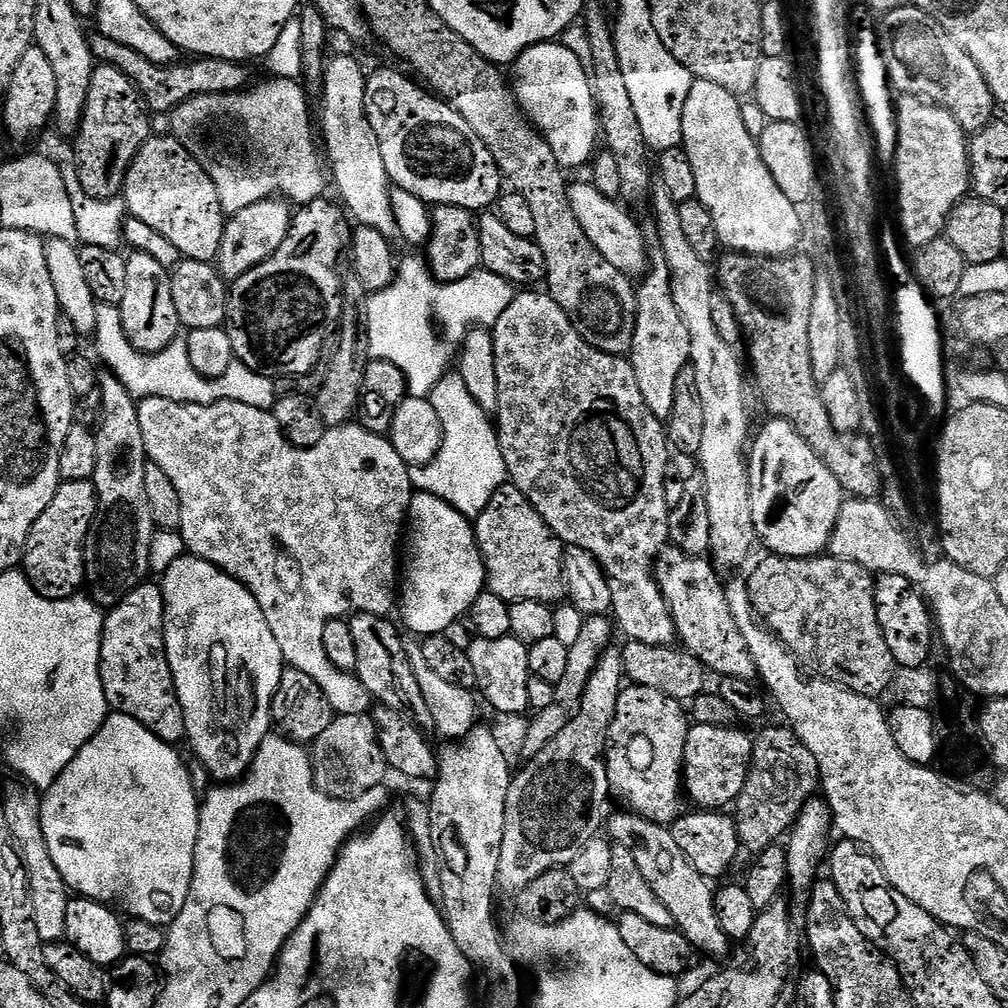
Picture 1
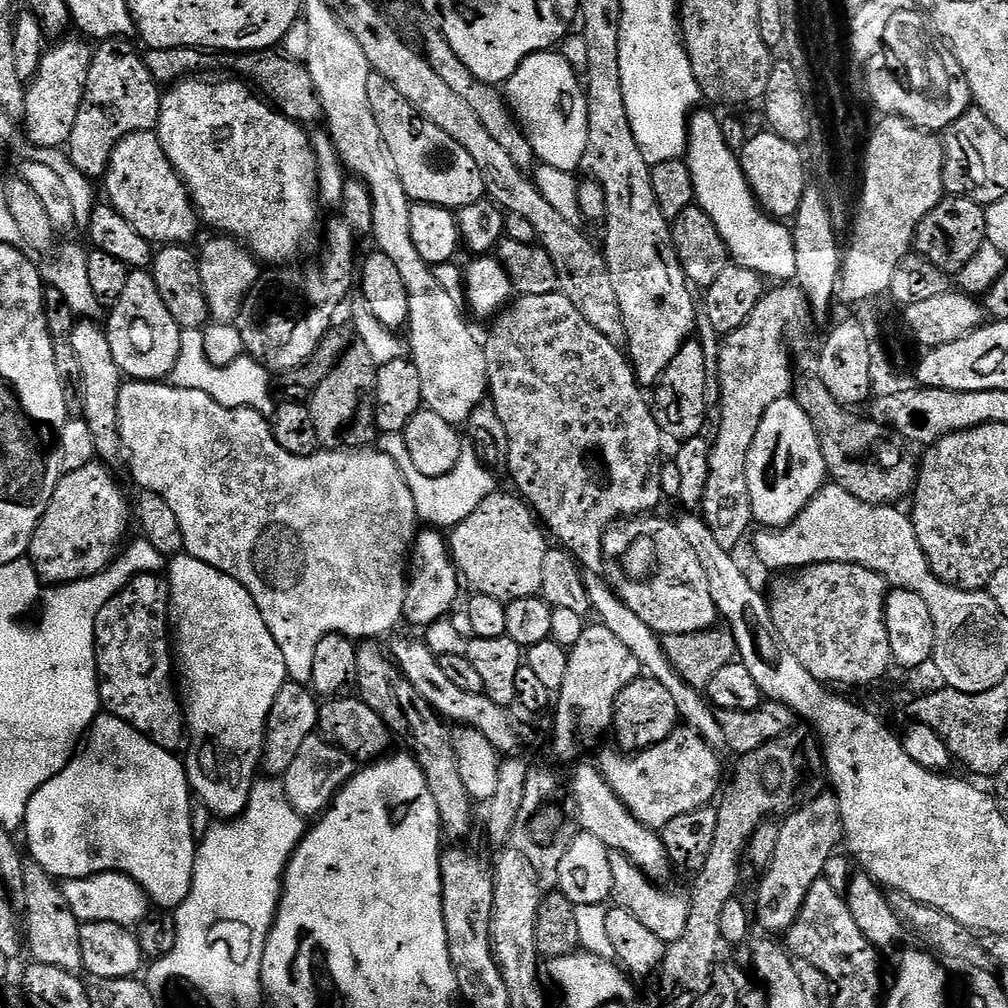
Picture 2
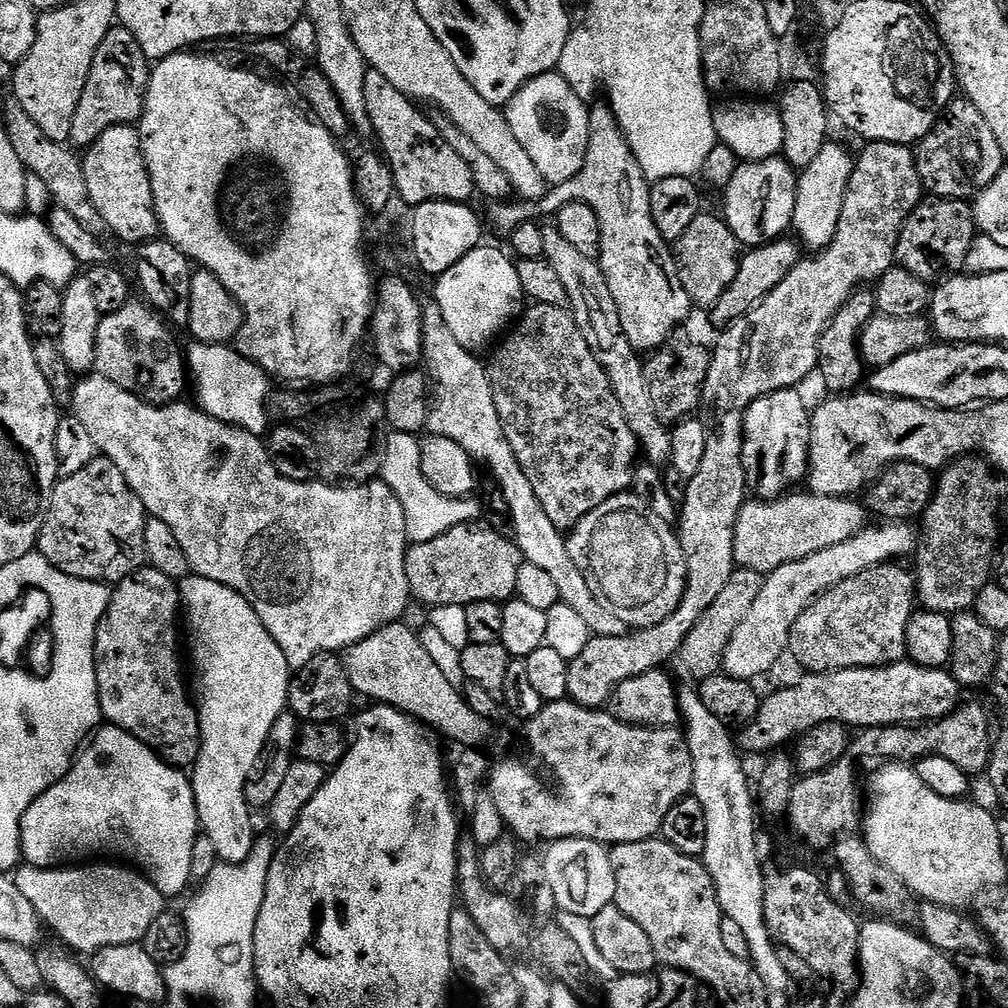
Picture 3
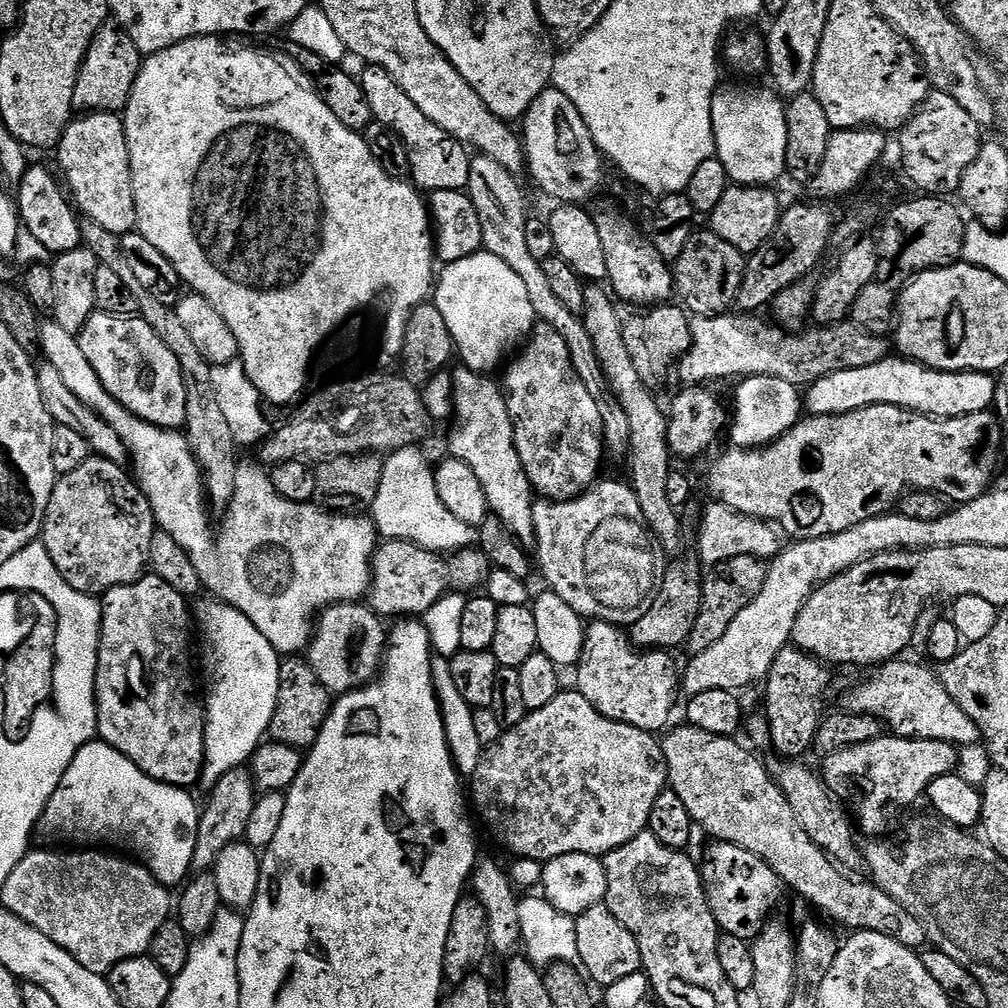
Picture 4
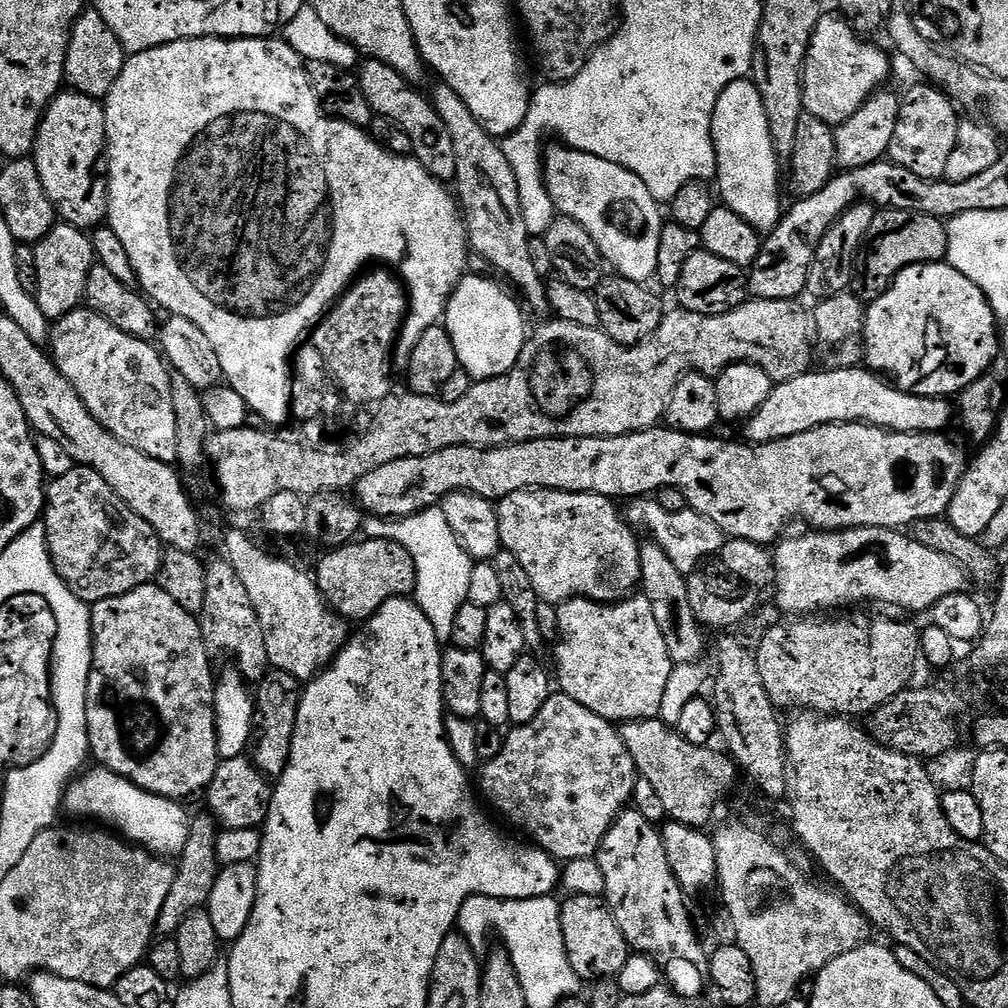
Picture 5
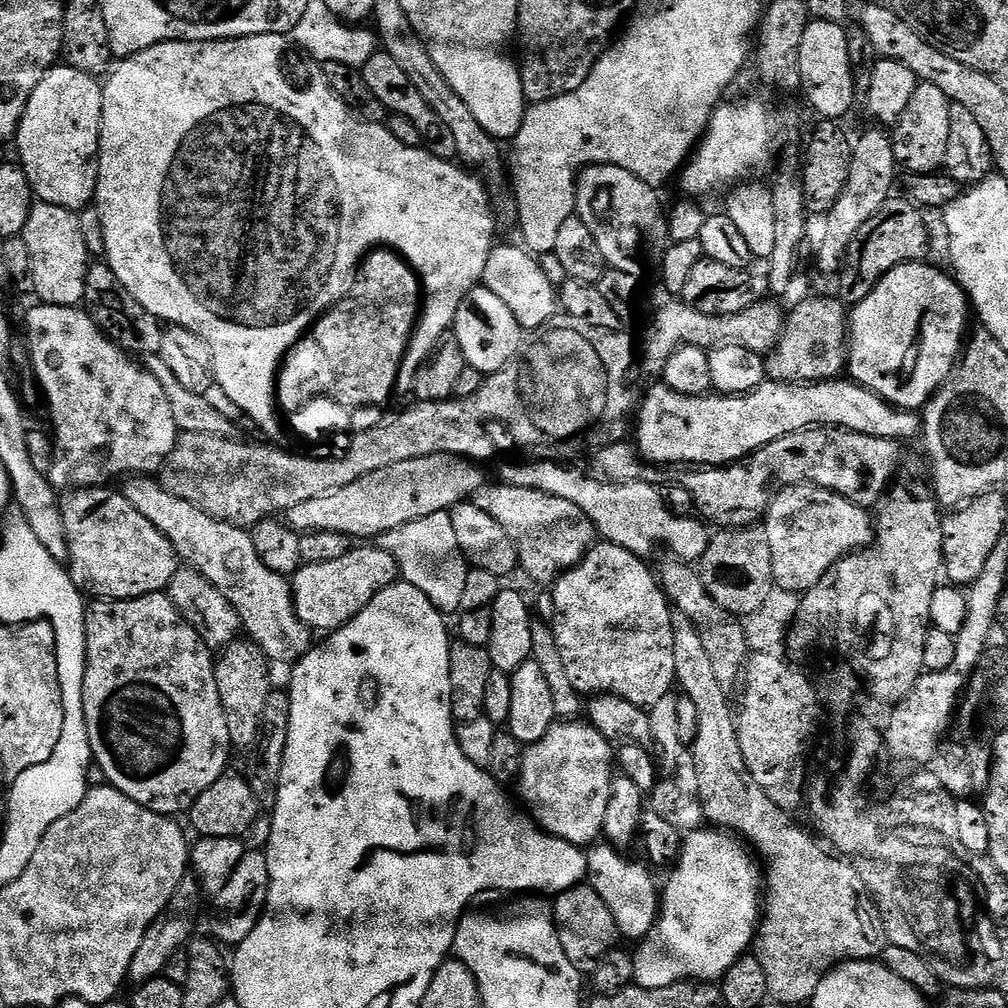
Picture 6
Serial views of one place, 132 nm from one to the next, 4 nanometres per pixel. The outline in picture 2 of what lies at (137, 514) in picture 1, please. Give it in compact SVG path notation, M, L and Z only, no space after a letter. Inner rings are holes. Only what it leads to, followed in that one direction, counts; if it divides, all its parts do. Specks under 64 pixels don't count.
M92 318L81 319L81 324L72 328L72 349L70 355L76 362L78 381L80 380L80 408L82 419L90 428L90 436L96 447L96 455L103 463L115 466L125 455L124 439L120 436L118 418L118 394L122 383L120 367L114 362L110 351L107 331L96 325Z

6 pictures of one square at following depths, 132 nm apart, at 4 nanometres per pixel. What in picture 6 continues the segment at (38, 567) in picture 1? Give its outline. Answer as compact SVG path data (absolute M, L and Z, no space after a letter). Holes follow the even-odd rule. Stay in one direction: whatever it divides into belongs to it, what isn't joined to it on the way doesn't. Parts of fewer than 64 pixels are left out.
M112 486L98 488L82 488L71 493L69 500L63 501L64 525L68 535L68 558L72 581L81 593L102 600L133 600L146 594L164 592L168 583L174 578L182 561L176 555L174 546L150 522L150 518L142 518L134 506L124 497L123 491Z

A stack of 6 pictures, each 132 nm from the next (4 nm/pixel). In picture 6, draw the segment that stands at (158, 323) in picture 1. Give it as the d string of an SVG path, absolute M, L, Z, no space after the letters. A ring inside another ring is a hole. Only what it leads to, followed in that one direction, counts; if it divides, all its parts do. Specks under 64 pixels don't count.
M33 303L33 308L29 310L28 317L24 320L24 328L28 331L28 348L32 351L32 364L36 370L36 376L40 379L40 384L45 388L48 396L48 404L52 407L52 424L56 427L54 433L54 444L58 449L58 455L53 460L50 467L50 479L57 490L79 490L82 488L98 488L108 486L113 483L115 476L119 478L127 477L129 474L152 474L163 469L164 463L168 460L178 439L178 429L174 410L167 397L166 390L162 382L158 380L153 372L149 372L143 363L135 364L133 357L125 352L119 344L114 343L100 327L92 321L83 307L77 306L67 308L66 306L54 306L53 304Z

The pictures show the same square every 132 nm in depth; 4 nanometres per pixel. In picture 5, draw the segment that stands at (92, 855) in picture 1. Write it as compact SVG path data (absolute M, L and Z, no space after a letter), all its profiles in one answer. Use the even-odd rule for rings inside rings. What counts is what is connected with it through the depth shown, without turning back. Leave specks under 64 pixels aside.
M95 767L89 772L81 771L64 789L63 811L68 811L72 816L85 816L88 822L101 820L104 823L101 825L123 834L133 845L161 858L179 857L192 829L192 816L183 808L185 805L181 801L148 792L109 768Z

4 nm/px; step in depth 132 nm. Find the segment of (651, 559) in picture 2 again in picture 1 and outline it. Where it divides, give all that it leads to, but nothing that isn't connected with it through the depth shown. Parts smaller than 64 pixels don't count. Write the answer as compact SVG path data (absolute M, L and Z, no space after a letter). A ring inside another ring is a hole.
M669 546L656 557L654 571L658 586L670 606L676 634L684 651L698 657L709 673L720 672L721 677L755 681L757 671L754 659L730 612L724 592L725 581L720 580L721 573L714 567L713 561Z

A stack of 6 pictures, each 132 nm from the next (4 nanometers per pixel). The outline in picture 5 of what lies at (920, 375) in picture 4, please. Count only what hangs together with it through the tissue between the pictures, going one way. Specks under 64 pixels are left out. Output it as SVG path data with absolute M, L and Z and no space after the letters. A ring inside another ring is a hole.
M867 367L833 368L831 370L809 370L793 380L779 381L773 387L770 398L762 402L762 406L754 415L748 417L743 425L749 441L754 444L769 444L794 434L802 434L806 430L818 427L819 424L843 424L845 422L865 422L877 424L880 428L891 428L893 432L938 432L943 433L948 423L953 423L954 408L942 396L916 396L913 392L904 392L889 382L883 375L877 374Z

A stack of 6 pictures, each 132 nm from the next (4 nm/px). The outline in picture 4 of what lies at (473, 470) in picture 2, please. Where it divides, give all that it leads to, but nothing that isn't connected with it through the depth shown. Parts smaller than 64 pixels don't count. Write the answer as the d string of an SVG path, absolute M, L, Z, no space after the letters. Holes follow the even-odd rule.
M416 446L398 448L384 460L382 482L370 505L370 519L377 533L390 540L411 540L413 544L441 554L473 547L477 543L477 529L446 510L442 498L438 498L433 465L424 461L418 449Z

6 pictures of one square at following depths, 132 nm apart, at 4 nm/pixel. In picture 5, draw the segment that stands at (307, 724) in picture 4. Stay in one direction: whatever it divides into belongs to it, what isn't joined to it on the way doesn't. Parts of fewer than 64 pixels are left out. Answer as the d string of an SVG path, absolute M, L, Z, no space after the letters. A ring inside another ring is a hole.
M271 669L257 685L254 703L254 759L256 767L269 778L278 778L286 770L292 753L293 740L299 722L302 684L296 676L280 669Z

